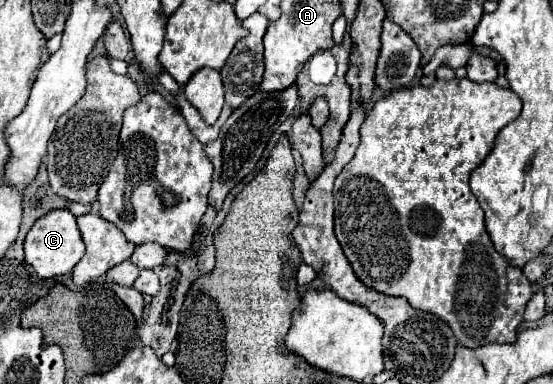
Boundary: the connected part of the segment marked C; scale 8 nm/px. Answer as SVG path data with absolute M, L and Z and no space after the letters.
M53 210L41 216L25 238L25 262L37 272L39 278L55 278L69 274L75 264L81 260L85 252L85 244L81 240L81 232L77 228L75 216L69 210Z

